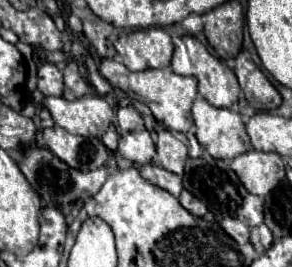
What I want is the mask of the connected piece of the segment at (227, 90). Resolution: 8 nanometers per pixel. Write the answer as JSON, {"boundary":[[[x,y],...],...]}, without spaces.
{"boundary":[[[185,35],[175,45],[171,68],[178,75],[195,77],[199,81],[199,87],[197,87],[199,95],[203,95],[213,107],[231,107],[239,97],[241,89],[234,72],[223,65],[217,57],[213,57],[207,51],[207,47],[191,35]]]}

